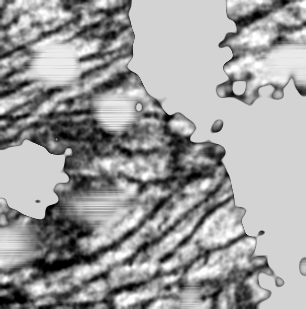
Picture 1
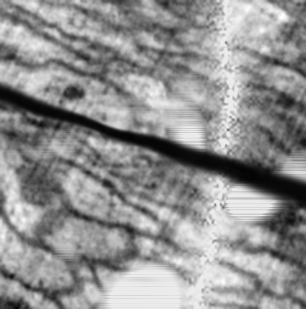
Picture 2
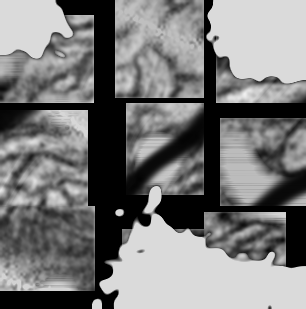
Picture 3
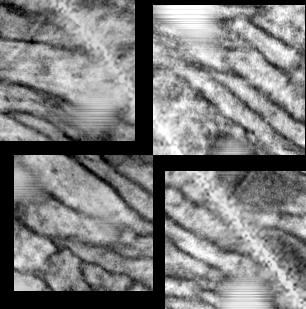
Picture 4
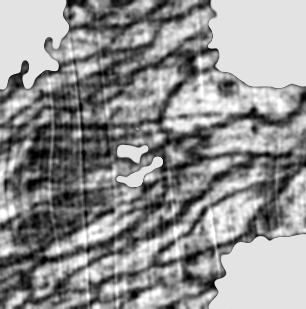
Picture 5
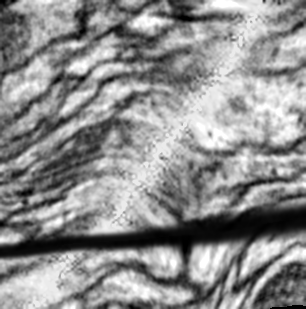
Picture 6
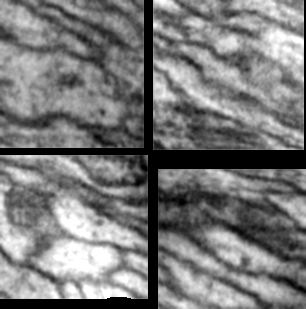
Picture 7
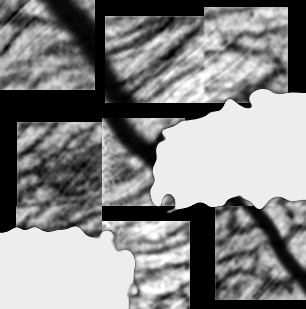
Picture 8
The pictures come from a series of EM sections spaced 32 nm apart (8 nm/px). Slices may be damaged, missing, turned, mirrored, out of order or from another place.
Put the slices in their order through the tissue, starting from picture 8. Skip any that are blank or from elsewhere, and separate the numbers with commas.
8, 3, 4, 1, 5, 2, 7, 6

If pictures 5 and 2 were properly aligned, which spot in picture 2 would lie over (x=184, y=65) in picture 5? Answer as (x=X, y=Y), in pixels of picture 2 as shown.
(x=114, y=70)

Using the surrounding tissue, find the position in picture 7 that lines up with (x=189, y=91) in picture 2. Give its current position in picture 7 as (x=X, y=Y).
(x=186, y=85)

